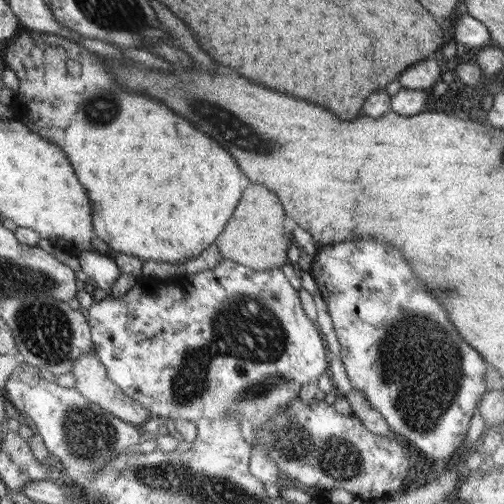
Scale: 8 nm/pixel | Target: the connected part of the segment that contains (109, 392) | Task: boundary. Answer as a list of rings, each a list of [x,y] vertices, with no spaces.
[[[94,352],[75,360],[70,372],[76,378],[76,390],[106,412],[137,427],[149,420],[150,413],[108,379],[106,368]]]

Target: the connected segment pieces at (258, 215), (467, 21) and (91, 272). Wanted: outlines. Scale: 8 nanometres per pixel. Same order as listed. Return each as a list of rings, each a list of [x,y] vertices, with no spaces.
[[[248,186],[234,210],[224,232],[218,236],[218,248],[224,258],[250,267],[252,270],[281,269],[289,263],[288,247],[294,243],[293,233],[284,228],[285,212],[280,200],[264,186]]]
[[[464,13],[454,21],[448,37],[469,47],[492,46],[490,31],[486,30],[486,26],[482,22],[472,18],[468,13]]]
[[[92,250],[81,252],[78,257],[81,264],[80,275],[90,283],[91,287],[102,288],[108,292],[121,275],[110,253],[104,254]]]

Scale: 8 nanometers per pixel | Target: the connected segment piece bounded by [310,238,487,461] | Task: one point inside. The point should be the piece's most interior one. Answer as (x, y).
(384, 319)

